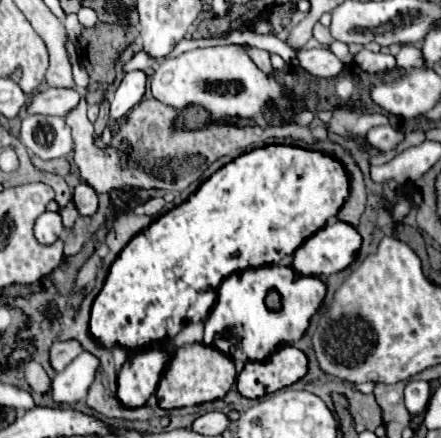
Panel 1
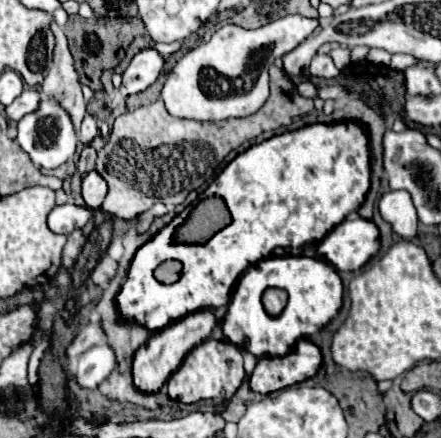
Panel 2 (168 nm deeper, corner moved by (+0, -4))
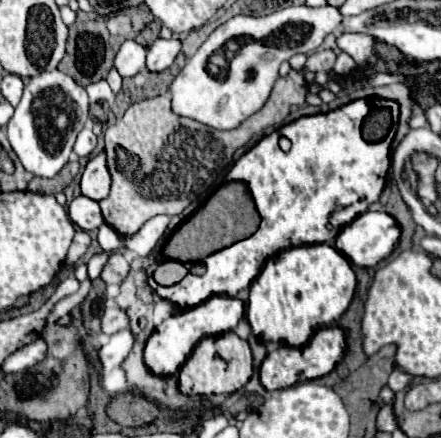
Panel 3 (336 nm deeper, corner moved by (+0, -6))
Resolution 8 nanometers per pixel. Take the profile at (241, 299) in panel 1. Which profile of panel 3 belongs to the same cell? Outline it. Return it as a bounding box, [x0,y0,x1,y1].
[245,246,355,346]

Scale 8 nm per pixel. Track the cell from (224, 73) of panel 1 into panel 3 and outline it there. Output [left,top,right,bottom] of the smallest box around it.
[171,6,341,130]

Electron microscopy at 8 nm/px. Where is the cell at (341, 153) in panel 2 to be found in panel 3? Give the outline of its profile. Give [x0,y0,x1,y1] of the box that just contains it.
[149,100,399,308]

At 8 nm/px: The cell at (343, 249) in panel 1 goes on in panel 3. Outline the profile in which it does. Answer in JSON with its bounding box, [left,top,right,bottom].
[335,212,399,268]

